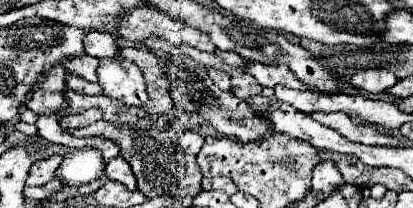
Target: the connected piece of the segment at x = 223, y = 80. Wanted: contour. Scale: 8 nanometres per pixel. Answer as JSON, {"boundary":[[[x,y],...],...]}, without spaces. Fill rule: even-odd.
{"boundary":[[[208,68],[207,73],[210,79],[212,79],[220,89],[224,91],[230,90],[230,75],[228,75],[228,73],[224,73],[224,71],[220,71],[220,69],[213,68]]]}

